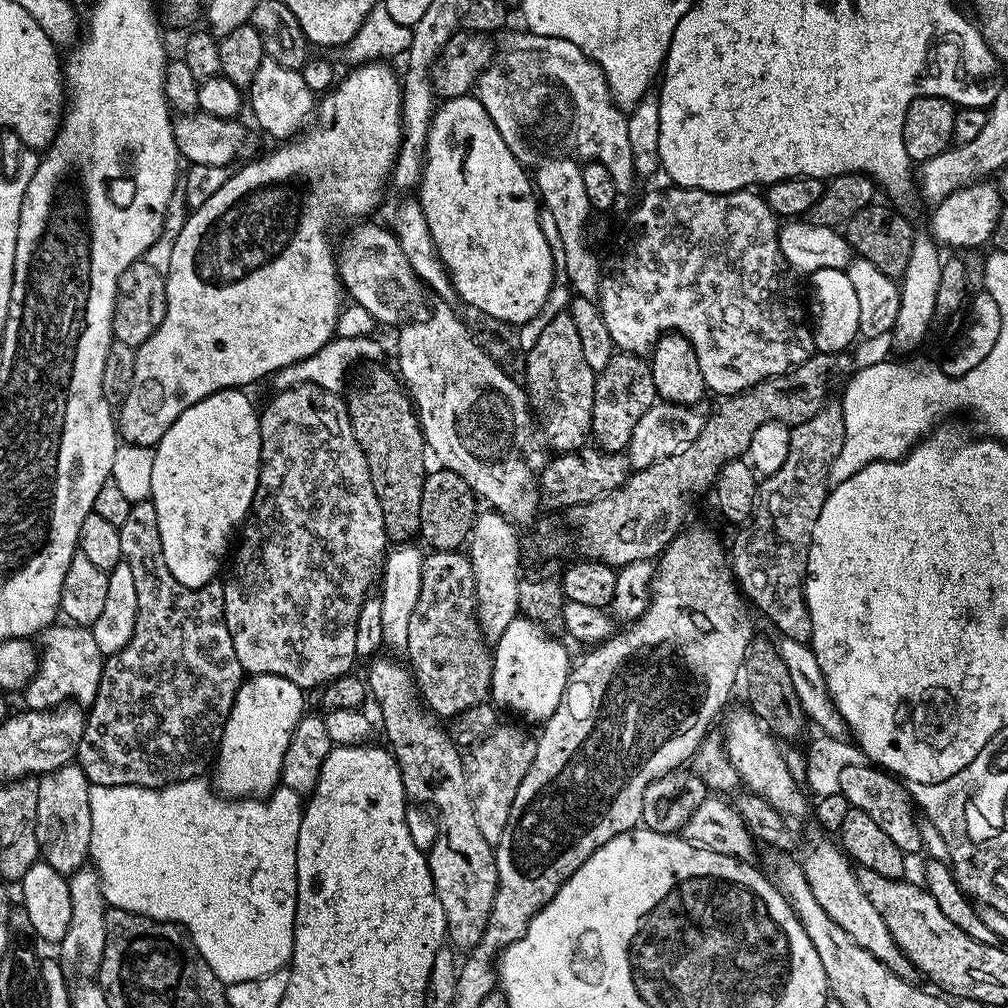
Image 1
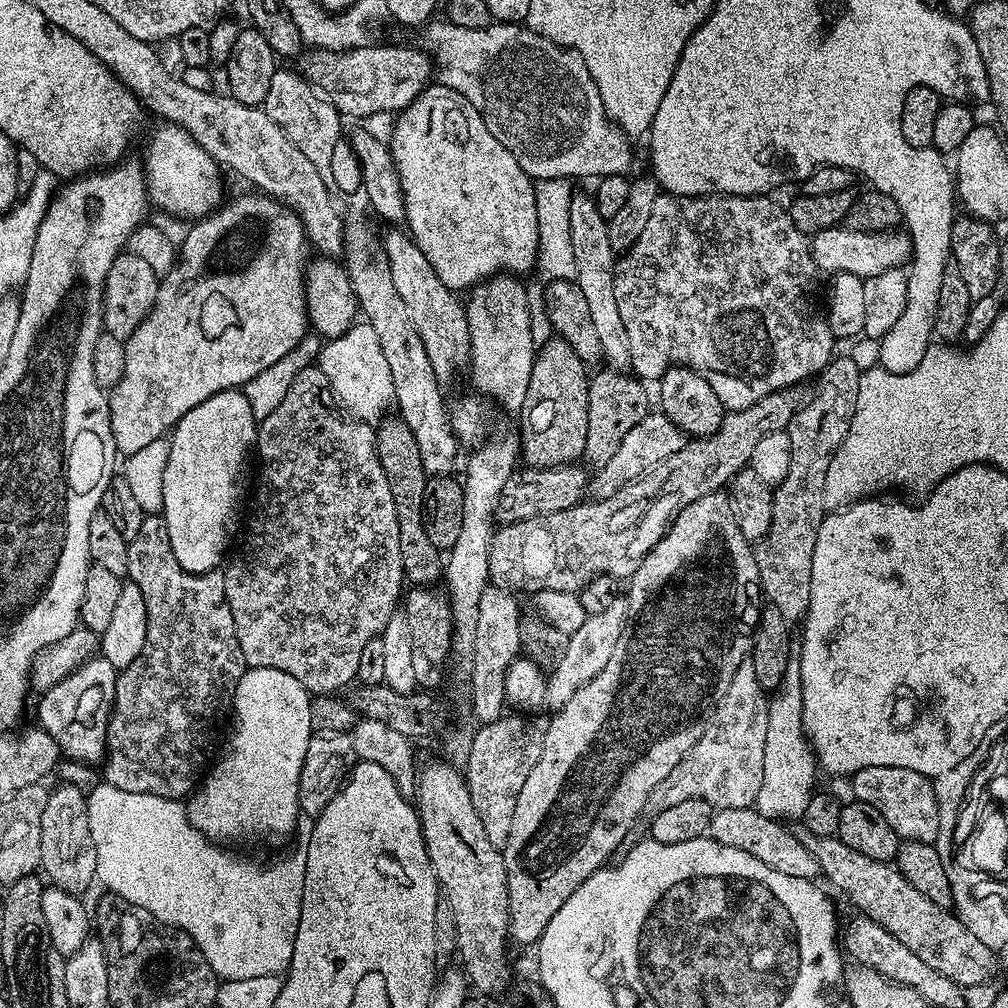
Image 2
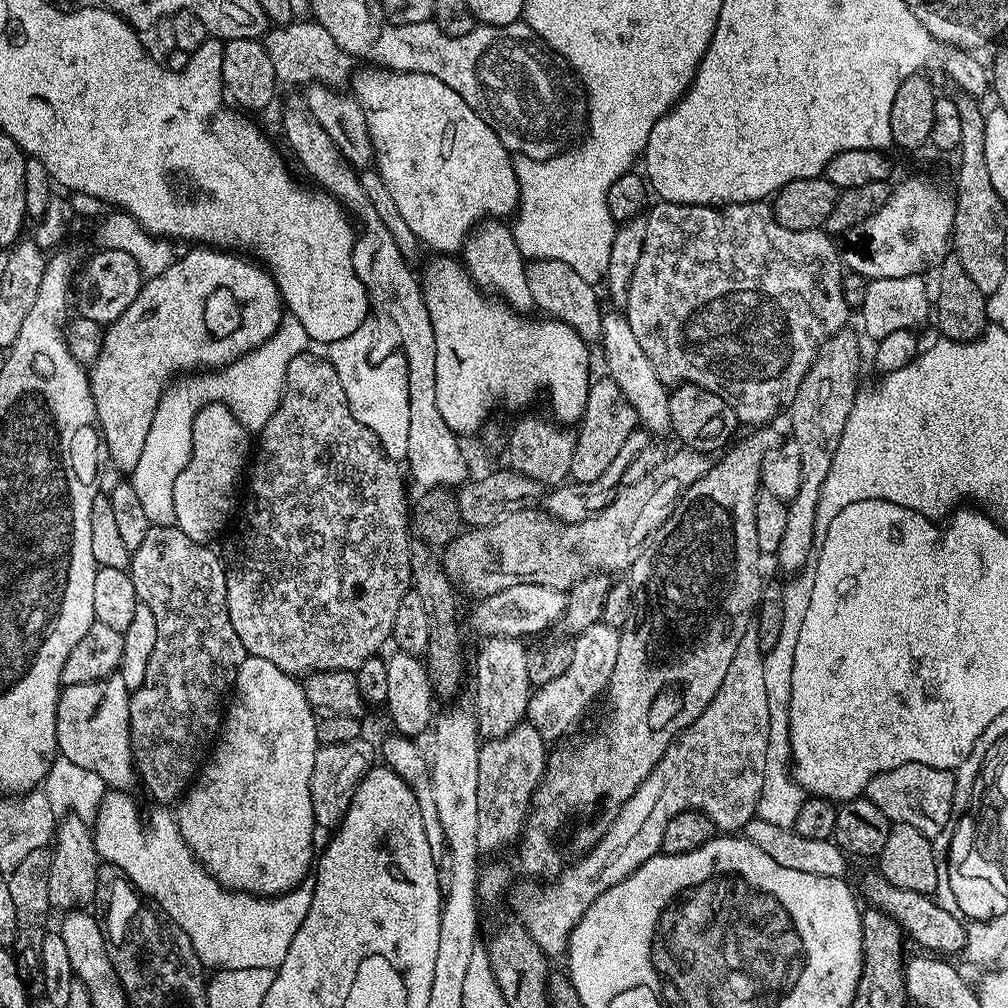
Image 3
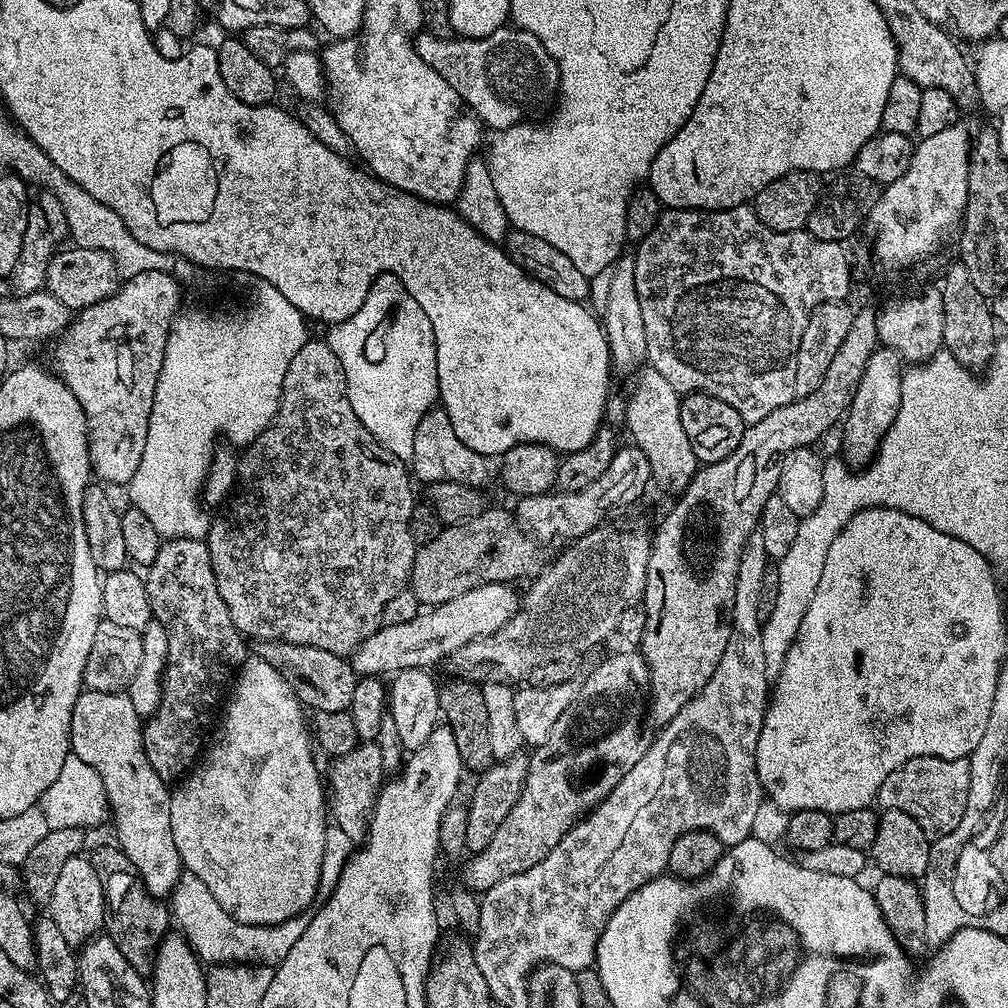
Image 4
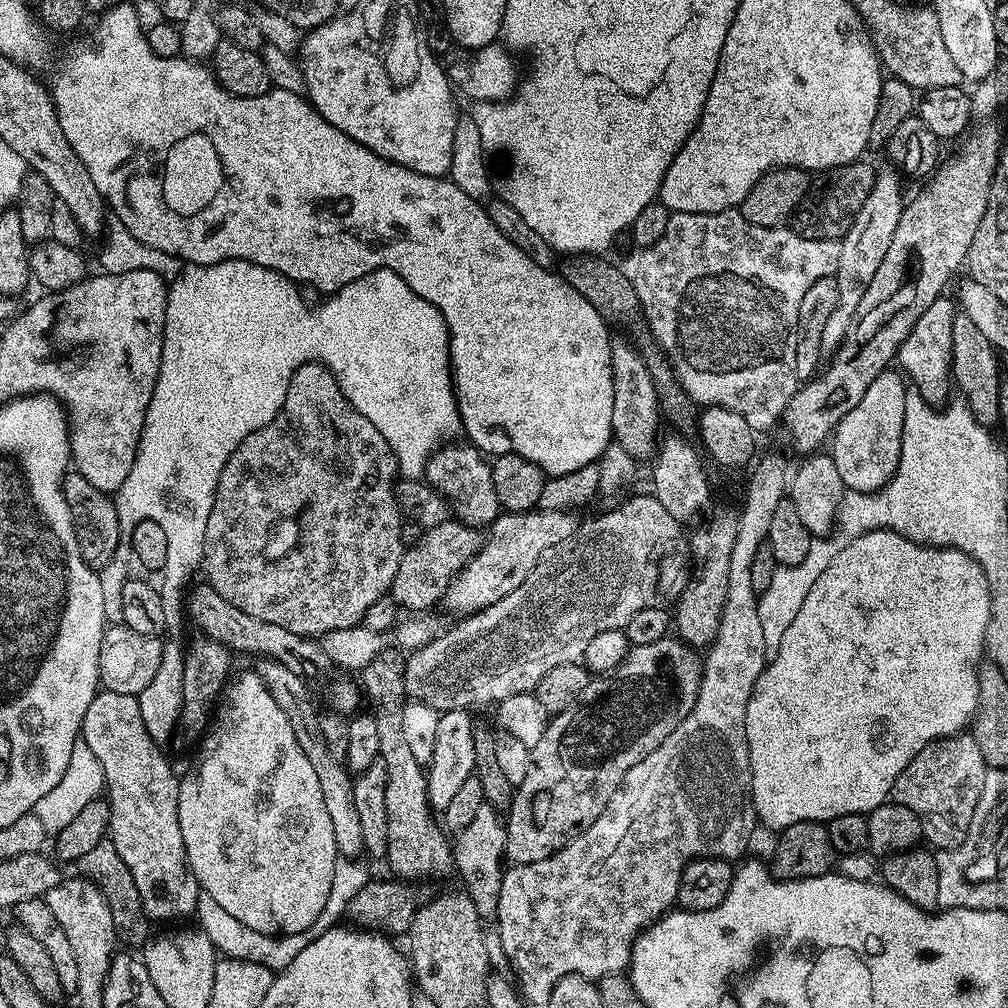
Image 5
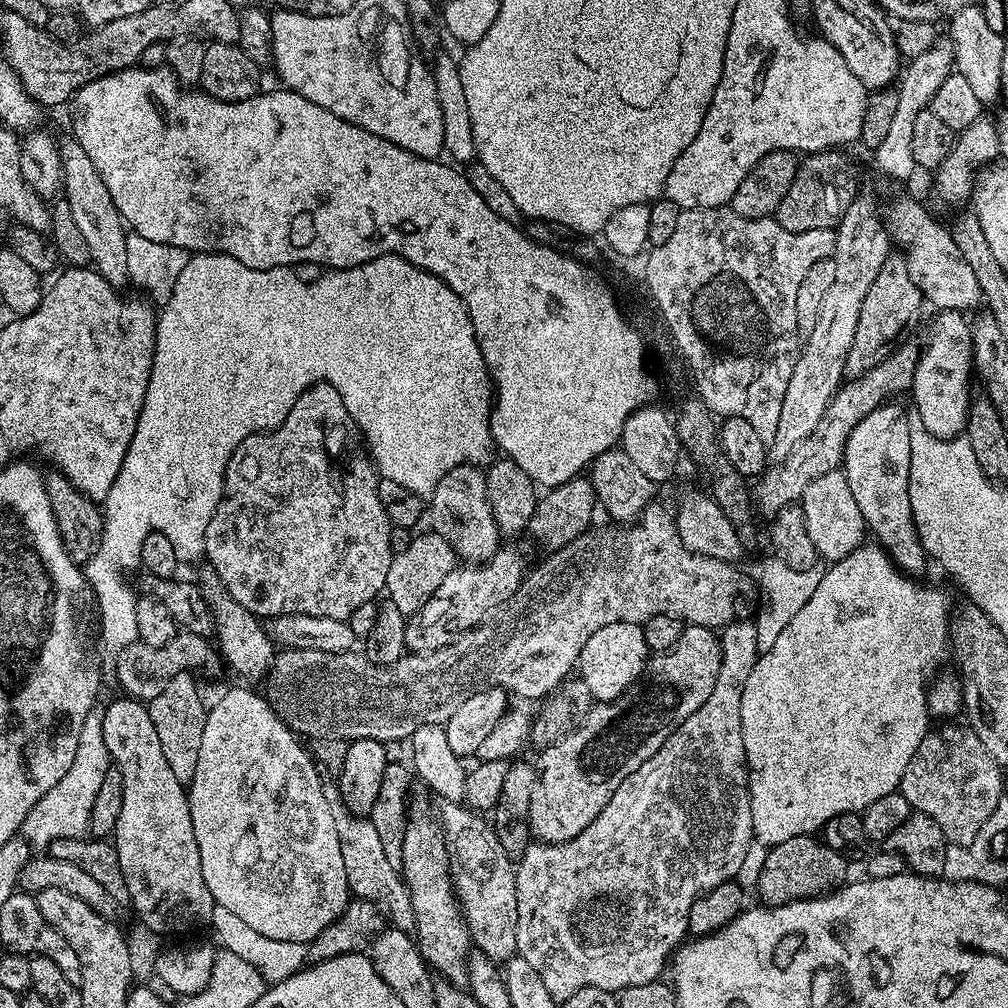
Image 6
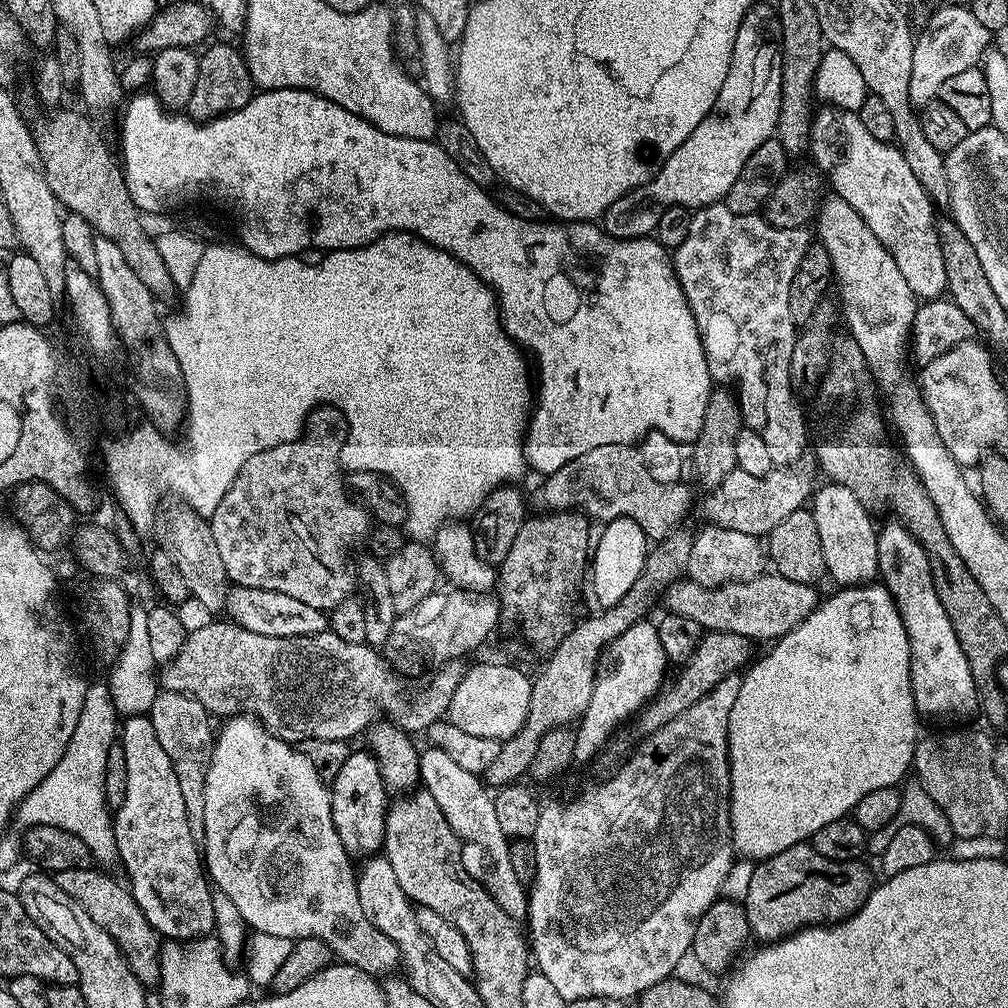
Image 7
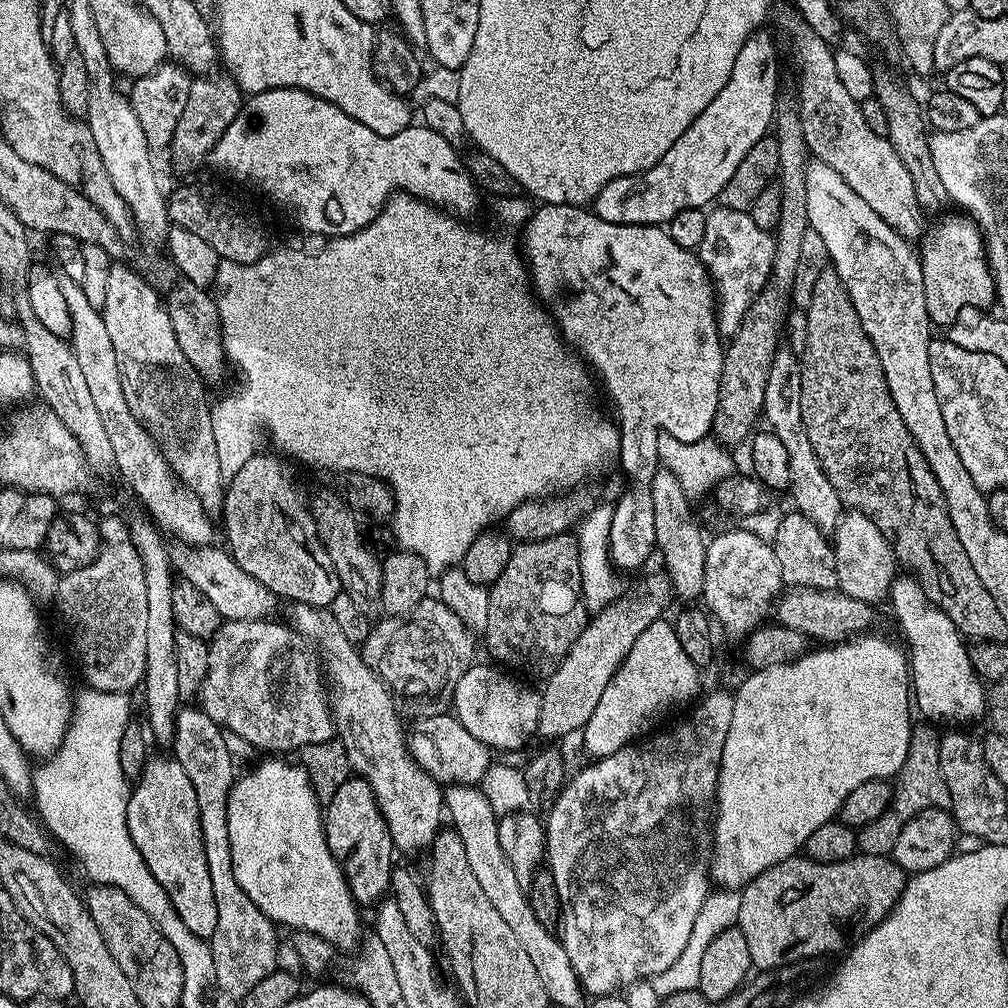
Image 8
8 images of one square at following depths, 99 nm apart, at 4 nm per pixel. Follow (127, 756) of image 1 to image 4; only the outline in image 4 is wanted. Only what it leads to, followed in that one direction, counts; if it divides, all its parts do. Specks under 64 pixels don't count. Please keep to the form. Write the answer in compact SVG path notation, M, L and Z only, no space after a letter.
M164 540L158 558L147 565L146 583L155 623L166 630L168 665L164 667L164 689L158 710L151 713L143 725L144 749L146 758L150 758L150 766L154 766L159 776L166 782L176 782L197 763L206 737L217 719L218 709L240 671L240 665L249 659L250 648L244 645L245 637L234 626L230 610L226 610L226 602L222 602L222 594L218 594L210 550L204 540Z

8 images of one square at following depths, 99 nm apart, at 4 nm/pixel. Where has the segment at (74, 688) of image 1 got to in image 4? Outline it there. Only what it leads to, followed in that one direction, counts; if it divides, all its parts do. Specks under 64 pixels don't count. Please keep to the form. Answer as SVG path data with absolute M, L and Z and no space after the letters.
M81 691L78 702L74 702L74 714L70 718L70 742L72 743L70 749L71 755L82 758L82 762L86 762L86 766L94 766L94 770L98 770L98 778L102 778L102 786L106 786L106 798L108 799L108 807L110 809L110 820L111 823L116 823L116 838L114 838L114 840L132 863L131 869L140 875L142 882L152 896L157 898L169 897L172 892L175 891L177 884L180 883L182 875L178 846L174 846L174 834L170 830L170 798L172 797L172 793L166 781L154 770L154 766L150 766L150 758L146 758L142 716L141 713L134 710L134 702L130 702L130 698L124 692Z

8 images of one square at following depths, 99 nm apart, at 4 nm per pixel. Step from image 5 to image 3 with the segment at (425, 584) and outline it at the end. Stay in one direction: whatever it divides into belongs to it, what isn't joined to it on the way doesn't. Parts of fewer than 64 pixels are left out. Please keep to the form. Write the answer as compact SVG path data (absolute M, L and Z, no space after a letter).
M683 446L677 449L677 452L669 451L664 460L658 462L658 466L650 470L650 474L646 474L646 478L633 484L625 484L614 498L614 502L610 502L610 506L598 510L598 514L577 524L555 520L539 507L534 507L506 514L490 526L461 531L460 535L455 536L448 547L443 549L444 573L459 589L465 588L474 598L483 598L490 594L498 594L498 590L507 590L509 586L519 584L541 584L567 592L585 576L613 574L612 572L620 571L623 573L631 569L640 549L652 537L654 530L658 530L662 522L666 522L676 501L691 484L705 476L710 467L709 457L705 453L695 452L692 448Z

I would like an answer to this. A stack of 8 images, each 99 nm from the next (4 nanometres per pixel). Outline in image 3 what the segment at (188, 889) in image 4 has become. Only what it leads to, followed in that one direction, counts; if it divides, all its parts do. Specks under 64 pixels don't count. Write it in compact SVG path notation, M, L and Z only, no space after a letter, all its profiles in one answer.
M108 790L104 793L104 801L100 803L94 821L96 853L100 855L101 861L105 865L113 864L121 877L129 880L147 899L159 904L173 922L186 930L186 938L190 938L205 969L279 968L286 958L286 950L290 950L290 942L294 942L294 934L298 934L298 926L302 926L310 910L312 884L302 883L280 896L249 896L246 892L230 892L197 862L190 846L186 846L171 811L154 813L148 828L144 828L140 808L128 796L131 795L124 790Z

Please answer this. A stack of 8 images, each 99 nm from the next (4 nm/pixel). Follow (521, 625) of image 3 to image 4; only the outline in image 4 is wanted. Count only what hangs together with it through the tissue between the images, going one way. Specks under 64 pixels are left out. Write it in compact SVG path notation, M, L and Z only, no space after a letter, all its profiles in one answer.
M511 583L483 584L445 604L421 611L410 622L399 626L381 626L350 654L352 669L357 677L387 677L407 668L428 668L443 661L454 650L483 636L494 634L520 609L522 600Z

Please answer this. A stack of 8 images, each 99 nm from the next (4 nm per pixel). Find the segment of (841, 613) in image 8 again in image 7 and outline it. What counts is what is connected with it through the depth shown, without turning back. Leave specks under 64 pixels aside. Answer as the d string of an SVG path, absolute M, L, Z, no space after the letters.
M761 574L752 580L735 580L733 584L719 584L716 588L707 588L683 578L668 587L666 608L668 612L694 618L701 629L709 632L742 634L753 642L775 642L793 632L816 609L816 591L813 585L805 584L803 580L791 580L775 574Z

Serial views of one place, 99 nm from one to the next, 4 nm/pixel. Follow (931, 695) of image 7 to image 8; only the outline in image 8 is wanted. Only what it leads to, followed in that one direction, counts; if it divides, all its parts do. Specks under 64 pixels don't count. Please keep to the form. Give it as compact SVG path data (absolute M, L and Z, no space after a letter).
M910 574L897 575L888 591L888 600L900 623L900 632L904 635L903 643L910 665L910 696L915 711L919 715L921 712L924 716L933 716L936 720L983 717L986 712L985 685L976 675L968 657L969 645L954 622L950 622L950 618L946 618L946 614L942 614L942 610L938 610L930 598L926 598L926 590L922 590L922 586Z

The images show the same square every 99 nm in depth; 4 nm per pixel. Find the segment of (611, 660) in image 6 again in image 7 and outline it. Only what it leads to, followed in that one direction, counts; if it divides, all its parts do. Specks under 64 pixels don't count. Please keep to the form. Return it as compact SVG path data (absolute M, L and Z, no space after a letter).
M642 619L630 626L614 642L612 652L616 658L614 668L597 677L590 704L575 729L574 756L577 763L593 761L609 738L660 691L667 677L666 667L670 662L662 649L656 624L649 619Z

